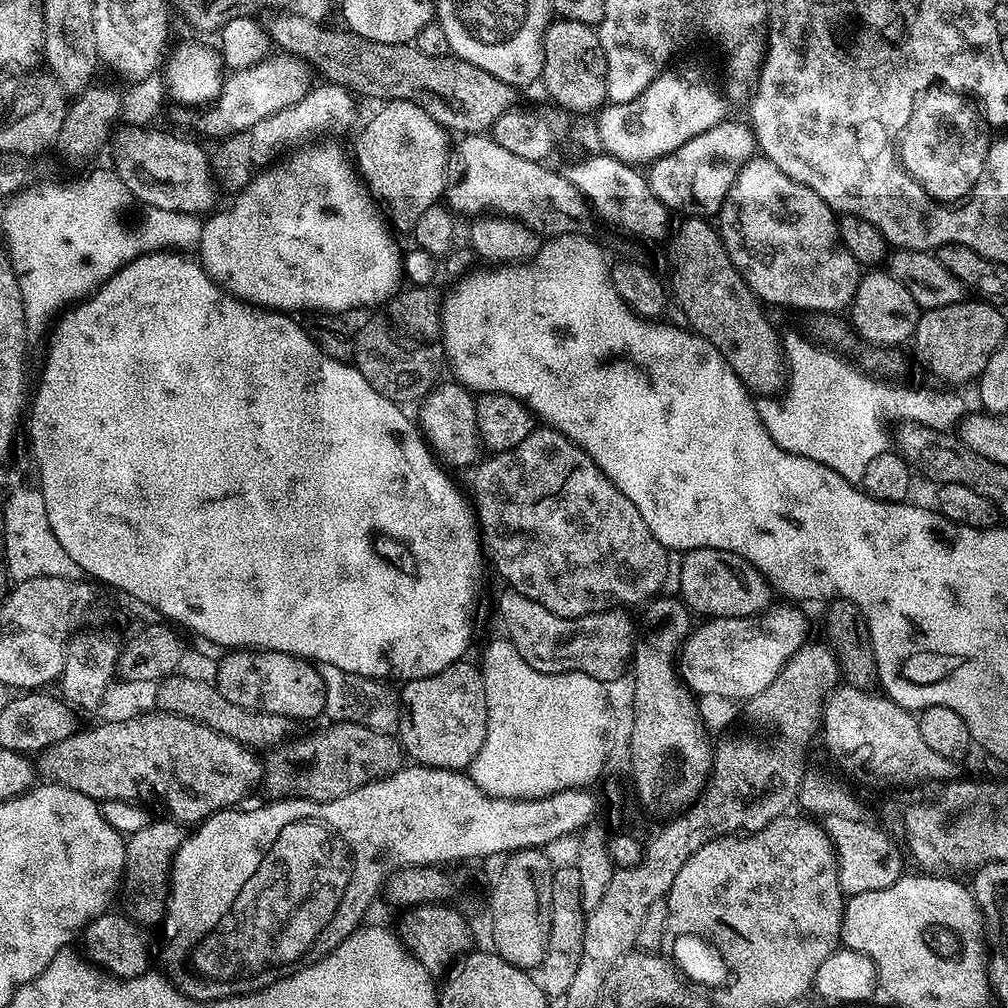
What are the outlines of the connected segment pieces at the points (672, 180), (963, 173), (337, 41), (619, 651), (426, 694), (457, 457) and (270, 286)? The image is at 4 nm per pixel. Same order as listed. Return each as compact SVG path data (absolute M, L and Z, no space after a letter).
M726 118L718 126L710 126L710 130L690 138L690 142L682 142L678 150L654 161L647 169L646 179L650 190L673 213L712 218L719 213L742 166L757 152L756 133L751 123Z
M956 86L956 90L950 88L948 94L930 92L916 100L914 112L904 130L902 150L895 150L895 154L905 171L918 182L918 186L922 186L922 190L926 190L932 199L954 198L962 194L974 182L974 178L980 178L980 166L986 160L986 130L984 130L984 122L978 118L980 106L982 102L978 98L978 91L973 91L973 87L964 88L964 86Z
M291 10L272 18L267 30L273 45L281 53L307 60L319 75L320 72L324 75L321 77L327 83L347 88L357 97L369 96L375 102L414 102L449 133L487 133L504 112L517 107L515 86L454 55L430 58L430 54L422 54L415 43L387 44L366 38L356 30L343 32L340 28L323 28L323 23L298 16Z
M504 590L498 600L498 616L504 628L503 635L522 654L522 658L534 670L542 674L555 672L585 672L590 678L600 681L605 686L612 683L620 675L627 673L632 659L634 647L634 620L627 616L627 611L620 608L609 608L606 612L592 612L589 616L573 616L565 618L546 610L546 606L538 606L538 602L530 602L526 594L518 594L511 590Z
M456 661L426 678L409 680L399 693L402 719L398 727L400 747L415 763L455 772L467 769L486 742L486 686L475 663Z
M459 382L444 383L437 383L436 387L419 401L418 427L427 440L429 449L449 469L471 469L477 463L476 455L482 452L480 431L476 425L476 396Z
M322 142L313 143L316 144L313 148L306 148L310 146L297 147L293 151L296 153L285 164L273 163L271 166L257 171L253 175L252 181L241 192L235 193L236 208L228 208L225 212L220 213L217 211L203 221L198 247L199 263L204 271L208 273L208 277L215 284L219 284L224 291L229 292L231 296L236 296L239 300L254 304L258 308L266 308L273 312L285 314L297 314L296 312L300 312L299 314L315 314L318 312L345 314L344 312L352 312L355 308L375 309L377 306L391 300L397 292L401 291L402 283L400 284L400 280L402 281L402 277L405 275L402 249L400 250L399 246L396 245L396 240L392 237L391 230L388 229L389 221L386 219L377 197L373 195L368 184L362 179L357 165L349 153L347 156L336 144L318 143Z

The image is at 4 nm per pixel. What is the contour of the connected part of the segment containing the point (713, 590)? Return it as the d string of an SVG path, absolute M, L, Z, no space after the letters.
M695 548L683 553L680 560L679 599L700 618L742 618L755 616L773 603L773 589L763 574L738 554L717 548Z

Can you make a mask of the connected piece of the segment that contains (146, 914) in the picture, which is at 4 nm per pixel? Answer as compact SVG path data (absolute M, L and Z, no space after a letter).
M171 818L165 820L153 819L142 830L131 833L127 837L124 849L126 862L124 863L124 879L122 881L122 896L128 899L127 915L137 924L149 926L165 919L166 905L170 900L170 877L172 874L172 860L176 851L182 846L185 829Z

